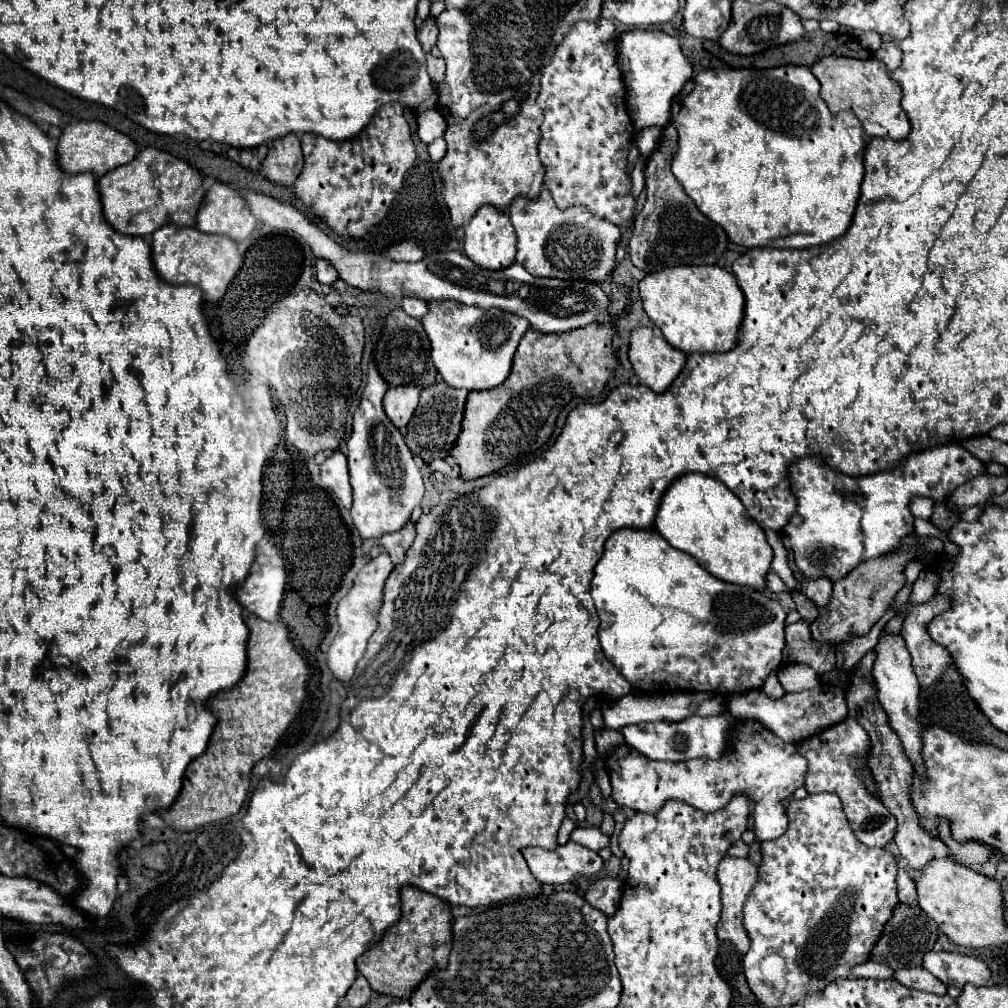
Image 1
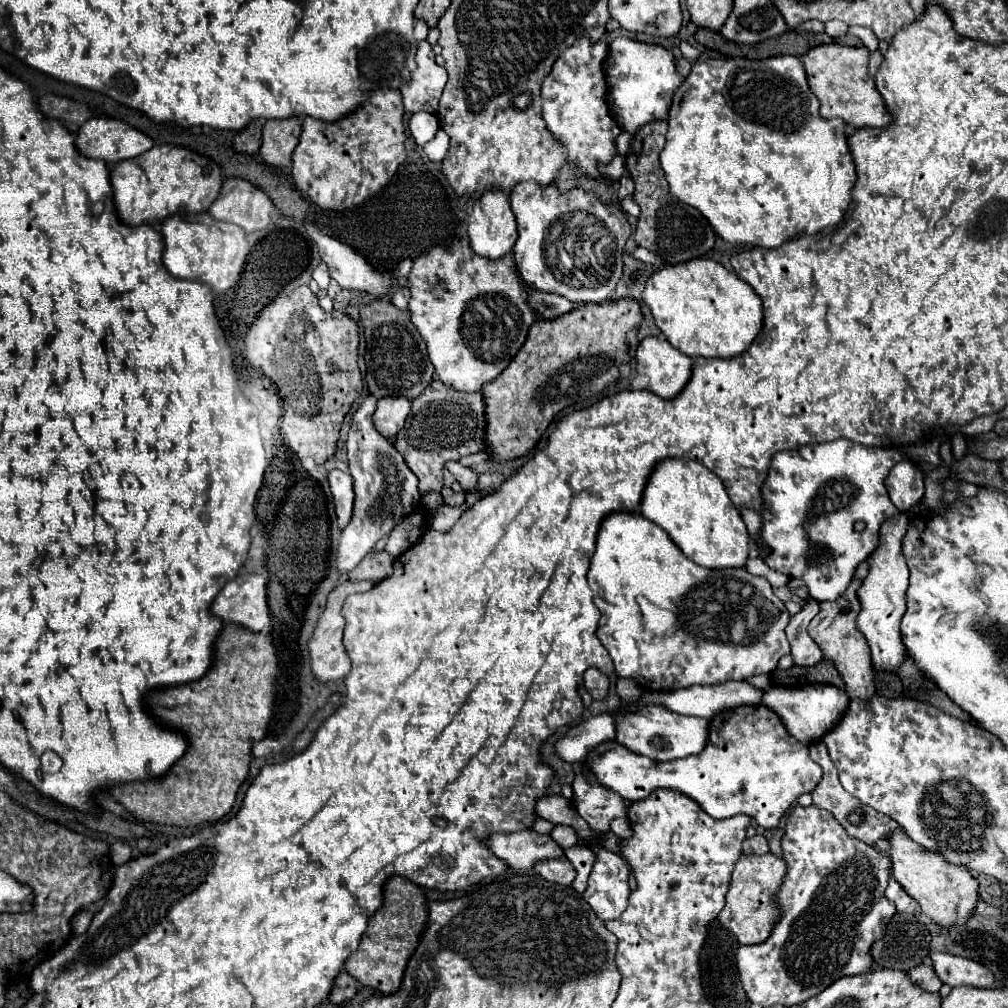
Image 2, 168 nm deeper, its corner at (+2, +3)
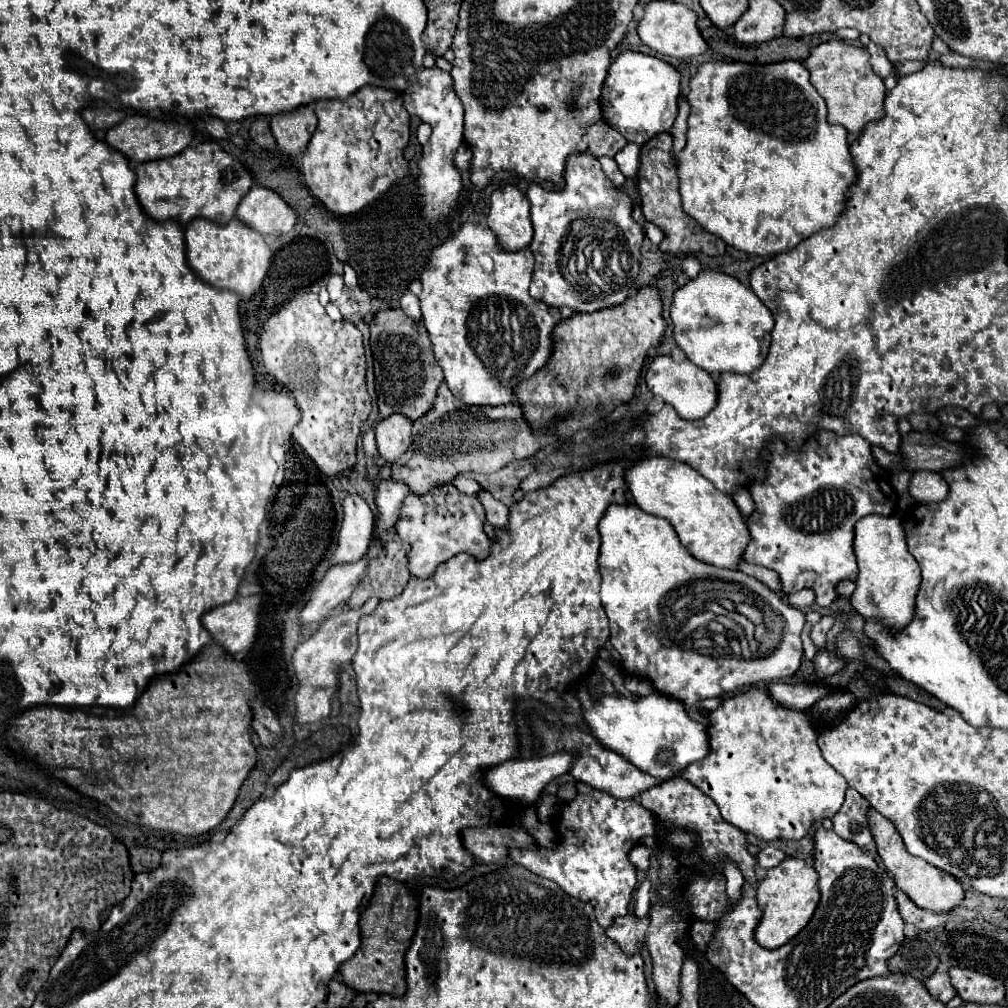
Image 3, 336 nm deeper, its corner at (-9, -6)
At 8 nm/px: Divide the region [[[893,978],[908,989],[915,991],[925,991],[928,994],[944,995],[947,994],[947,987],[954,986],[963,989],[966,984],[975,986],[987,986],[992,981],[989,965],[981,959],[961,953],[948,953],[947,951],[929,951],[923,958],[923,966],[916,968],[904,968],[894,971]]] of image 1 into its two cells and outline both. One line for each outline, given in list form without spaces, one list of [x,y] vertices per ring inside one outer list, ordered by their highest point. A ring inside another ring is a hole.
[[[929,951],[923,958],[923,967],[946,987],[963,989],[966,984],[987,986],[992,981],[989,965],[981,959],[961,953]]]
[[[923,966],[896,970],[893,973],[893,978],[896,978],[900,984],[908,989],[941,996],[947,994],[946,985]]]

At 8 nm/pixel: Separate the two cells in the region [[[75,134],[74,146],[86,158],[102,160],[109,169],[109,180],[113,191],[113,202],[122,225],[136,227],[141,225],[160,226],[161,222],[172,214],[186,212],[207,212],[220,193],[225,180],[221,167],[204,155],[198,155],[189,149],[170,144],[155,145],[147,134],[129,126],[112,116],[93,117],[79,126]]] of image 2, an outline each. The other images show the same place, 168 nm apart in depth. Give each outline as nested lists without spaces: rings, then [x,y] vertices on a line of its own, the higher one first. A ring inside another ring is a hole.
[[[112,116],[93,117],[86,120],[84,124],[79,126],[79,130],[75,134],[74,146],[79,153],[86,158],[102,160],[108,166],[117,162],[123,162],[130,158],[136,158],[153,148],[154,141],[147,134],[138,131],[133,126],[129,126],[127,121],[120,121]]]
[[[170,144],[153,145],[136,158],[110,166],[113,202],[122,225],[160,226],[172,214],[207,212],[225,180],[221,167],[204,155]]]

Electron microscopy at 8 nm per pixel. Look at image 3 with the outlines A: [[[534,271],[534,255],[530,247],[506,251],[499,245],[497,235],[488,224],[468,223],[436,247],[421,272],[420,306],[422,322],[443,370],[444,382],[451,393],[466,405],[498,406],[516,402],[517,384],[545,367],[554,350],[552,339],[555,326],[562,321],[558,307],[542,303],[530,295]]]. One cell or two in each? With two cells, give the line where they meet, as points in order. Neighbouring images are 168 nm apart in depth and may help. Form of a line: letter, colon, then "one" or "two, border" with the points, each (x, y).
A: one

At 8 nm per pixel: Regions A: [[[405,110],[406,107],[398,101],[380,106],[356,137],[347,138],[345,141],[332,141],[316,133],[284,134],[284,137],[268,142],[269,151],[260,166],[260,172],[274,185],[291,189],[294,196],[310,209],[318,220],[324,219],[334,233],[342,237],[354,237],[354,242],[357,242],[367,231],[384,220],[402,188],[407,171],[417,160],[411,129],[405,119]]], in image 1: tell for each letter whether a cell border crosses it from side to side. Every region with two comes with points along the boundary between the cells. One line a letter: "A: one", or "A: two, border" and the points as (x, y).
A: two, border (300, 135), (303, 165), (291, 189)

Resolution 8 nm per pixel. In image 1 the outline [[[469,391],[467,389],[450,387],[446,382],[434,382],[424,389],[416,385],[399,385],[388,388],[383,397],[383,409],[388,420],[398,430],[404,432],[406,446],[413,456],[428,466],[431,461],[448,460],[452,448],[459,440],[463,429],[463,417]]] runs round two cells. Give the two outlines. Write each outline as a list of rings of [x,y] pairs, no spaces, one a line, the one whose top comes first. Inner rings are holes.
[[[434,382],[430,387],[421,389],[419,403],[404,431],[404,439],[410,452],[422,465],[428,466],[433,460],[448,460],[451,457],[452,448],[455,448],[463,429],[468,394],[467,389],[450,387],[446,382]]]
[[[399,385],[388,388],[383,397],[383,409],[388,420],[398,430],[406,431],[408,422],[412,419],[419,403],[421,388],[416,385]]]

